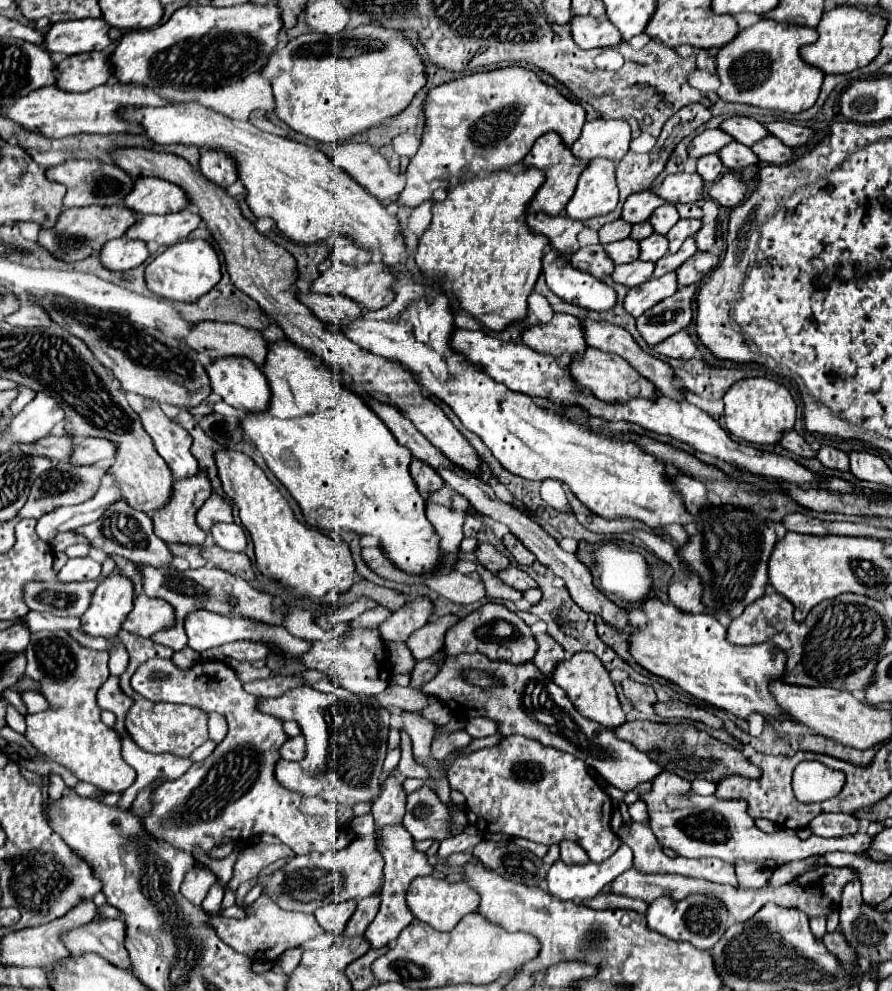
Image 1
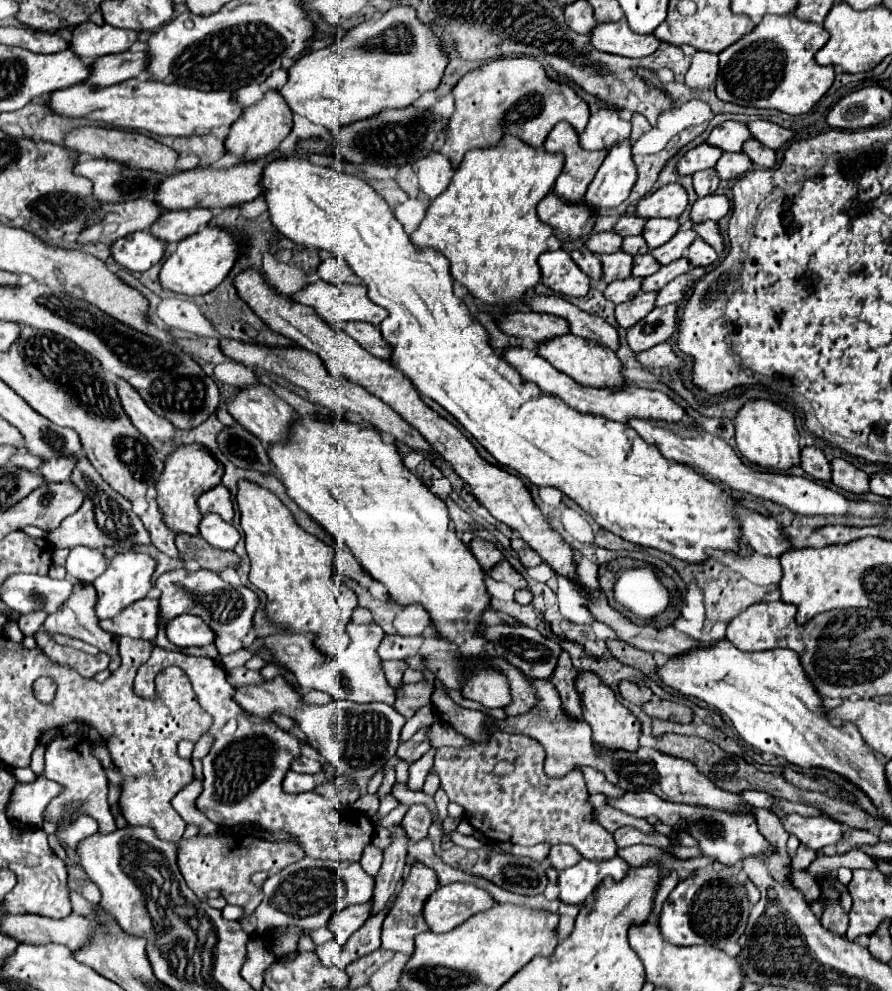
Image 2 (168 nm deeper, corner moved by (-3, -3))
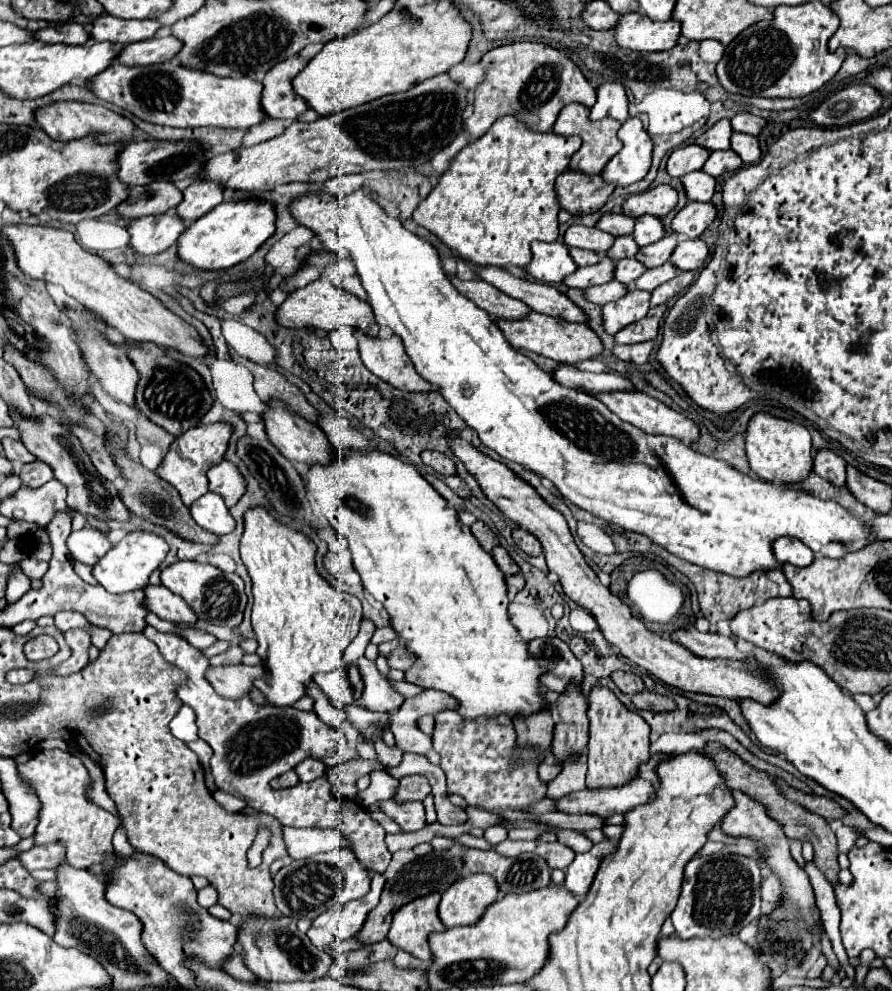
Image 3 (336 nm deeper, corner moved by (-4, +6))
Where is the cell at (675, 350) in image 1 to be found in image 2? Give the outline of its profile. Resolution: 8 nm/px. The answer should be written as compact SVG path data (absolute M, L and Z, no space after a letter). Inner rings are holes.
M662 342L650 350L644 350L640 354L636 354L636 360L644 366L644 368L660 368L660 366L674 366L680 368L682 360L674 354L672 346L668 342Z

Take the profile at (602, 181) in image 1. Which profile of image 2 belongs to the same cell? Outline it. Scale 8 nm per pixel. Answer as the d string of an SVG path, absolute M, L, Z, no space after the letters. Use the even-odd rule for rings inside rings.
M630 140L616 144L616 148L610 148L596 178L588 186L584 202L594 210L620 206L638 180L636 172Z

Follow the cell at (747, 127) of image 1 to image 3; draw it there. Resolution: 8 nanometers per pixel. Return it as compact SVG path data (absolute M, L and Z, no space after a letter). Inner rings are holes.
M721 119L711 129L707 129L703 135L699 135L695 139L695 143L705 147L705 149L709 149L709 151L729 149L731 147L731 135L733 135L731 121L729 119Z

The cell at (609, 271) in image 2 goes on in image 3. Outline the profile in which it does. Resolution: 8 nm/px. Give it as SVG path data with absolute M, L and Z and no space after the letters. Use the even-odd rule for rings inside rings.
M603 255L599 263L595 265L589 265L589 267L579 267L579 271L575 271L573 275L569 275L565 279L565 285L569 287L579 287L579 289L587 289L587 287L593 287L593 285L601 285L601 283L607 283L613 279L615 275L615 265L617 261Z

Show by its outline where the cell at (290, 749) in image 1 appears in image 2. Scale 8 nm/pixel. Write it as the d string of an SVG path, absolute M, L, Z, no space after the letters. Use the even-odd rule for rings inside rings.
M302 756L302 758L296 758L292 762L292 770L294 772L302 772L302 774L316 774L316 772L322 770L322 766L316 760L310 760L310 758Z

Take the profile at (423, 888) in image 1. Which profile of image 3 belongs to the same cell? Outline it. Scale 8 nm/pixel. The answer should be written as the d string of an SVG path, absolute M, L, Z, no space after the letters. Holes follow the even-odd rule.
M473 873L457 879L441 895L439 919L445 927L477 923L481 911L499 897L497 881L487 873Z

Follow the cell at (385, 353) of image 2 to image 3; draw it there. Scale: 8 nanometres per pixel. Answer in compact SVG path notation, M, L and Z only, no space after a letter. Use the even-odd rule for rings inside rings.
M355 329L355 337L357 337L357 341L359 341L359 353L361 353L361 359L363 359L365 367L367 367L371 373L375 373L377 377L385 379L387 383L391 383L393 387L403 389L403 391L433 391L433 389L437 389L437 387L433 387L431 383L427 383L427 381L415 371L413 361L409 359L409 355L407 355L407 351L405 351L405 347L403 347L403 343L401 343L401 339L399 339L397 335L393 335L393 337L389 337L389 339L381 339L381 337L369 337L369 335L365 335L363 331Z

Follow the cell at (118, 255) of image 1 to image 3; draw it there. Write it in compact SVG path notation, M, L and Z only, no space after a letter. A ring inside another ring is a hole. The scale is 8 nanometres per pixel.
M163 213L157 217L133 219L127 225L127 231L131 235L129 247L135 255L157 255L175 245L185 227L175 213Z

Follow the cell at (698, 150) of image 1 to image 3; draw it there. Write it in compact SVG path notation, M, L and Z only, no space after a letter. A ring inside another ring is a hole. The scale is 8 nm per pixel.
M689 143L685 147L675 149L669 159L667 159L667 173L671 177L683 177L691 171L697 171L705 165L709 157L709 149L697 145L697 143Z

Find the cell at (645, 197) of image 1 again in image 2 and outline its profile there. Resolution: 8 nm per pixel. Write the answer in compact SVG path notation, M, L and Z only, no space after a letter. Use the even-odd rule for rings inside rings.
M622 216L616 222L614 232L620 234L622 238L626 238L626 236L632 236L632 234L640 234L644 230L644 224L646 224L644 218L638 218L638 216Z

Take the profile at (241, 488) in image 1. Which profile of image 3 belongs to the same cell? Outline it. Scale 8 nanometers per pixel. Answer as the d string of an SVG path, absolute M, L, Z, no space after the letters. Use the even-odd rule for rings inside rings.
M255 505L255 507L249 507L245 511L245 531L243 531L243 537L241 537L241 559L249 571L249 577L253 581L253 615L251 615L251 621L253 621L253 631L255 631L255 637L257 637L257 643L259 643L259 649L257 649L257 655L263 659L265 663L265 671L267 675L261 679L261 683L255 683L257 689L261 689L265 693L265 697L269 699L271 705L279 705L279 707L291 707L299 697L305 695L305 683L311 681L311 677L319 671L333 671L339 667L341 663L341 655L343 651L347 649L347 645L355 639L357 631L359 631L359 623L361 623L361 601L351 595L351 593L345 593L345 591L337 591L335 587L331 587L317 571L315 567L315 553L317 553L317 545L301 531L297 529L289 529L287 525L283 525L281 521L277 521L273 517L273 513L267 509L267 507L261 507L261 505Z

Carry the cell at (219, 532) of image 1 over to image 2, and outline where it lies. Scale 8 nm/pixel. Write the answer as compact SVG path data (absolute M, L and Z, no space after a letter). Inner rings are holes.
M214 512L202 516L198 530L200 530L200 536L208 544L212 544L214 548L220 548L220 550L232 550L236 546L236 542L240 540L238 530L232 524L224 522L220 516L216 516Z

